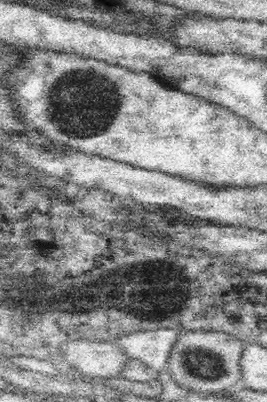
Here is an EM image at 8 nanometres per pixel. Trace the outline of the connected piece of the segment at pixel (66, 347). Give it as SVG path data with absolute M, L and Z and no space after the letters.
M73 340L69 344L63 344L61 350L65 360L71 366L79 368L83 374L103 376L119 383L125 363L132 359L122 346L119 348L109 342Z

